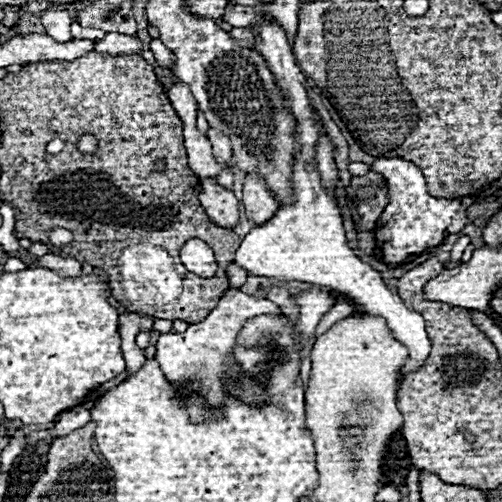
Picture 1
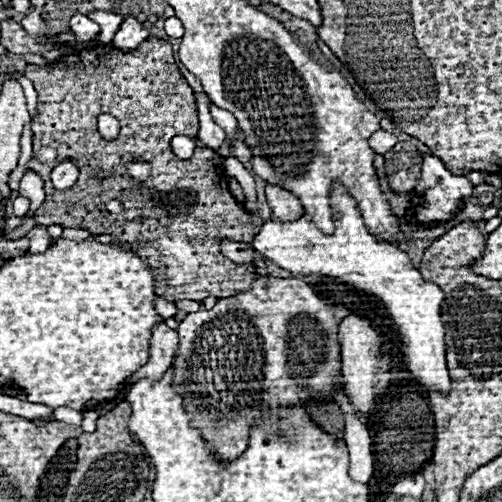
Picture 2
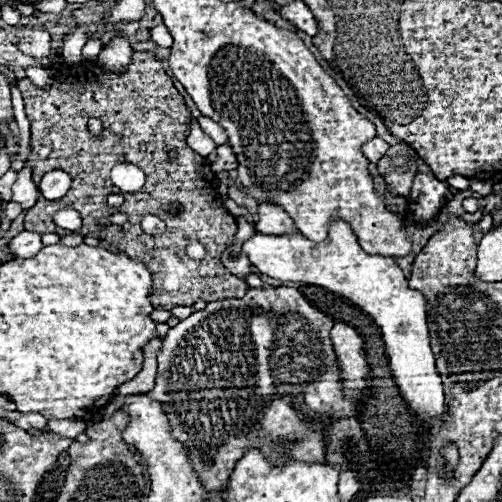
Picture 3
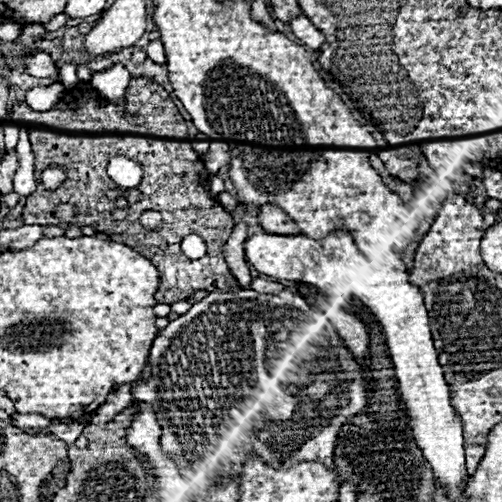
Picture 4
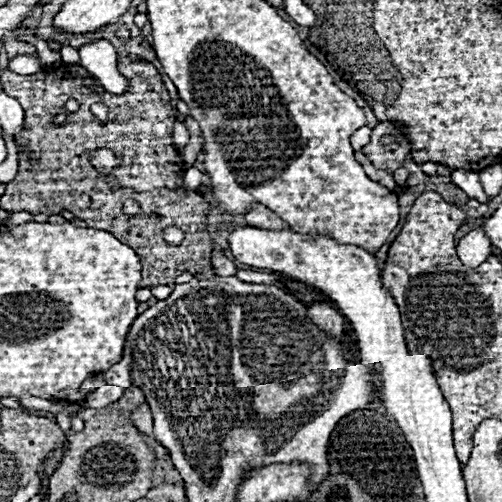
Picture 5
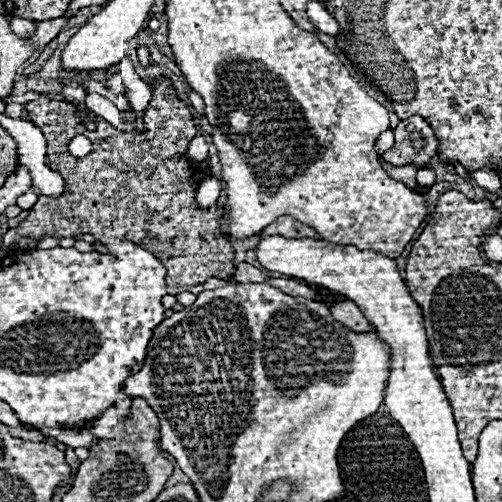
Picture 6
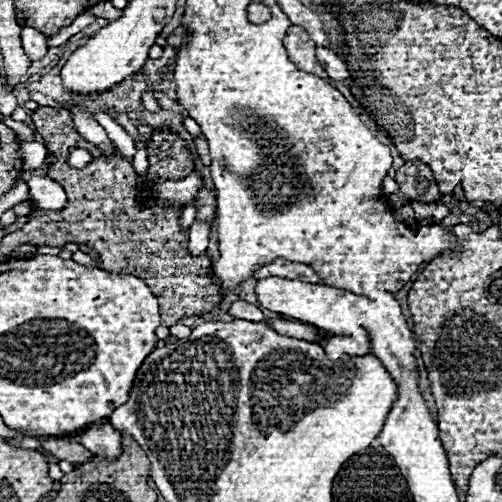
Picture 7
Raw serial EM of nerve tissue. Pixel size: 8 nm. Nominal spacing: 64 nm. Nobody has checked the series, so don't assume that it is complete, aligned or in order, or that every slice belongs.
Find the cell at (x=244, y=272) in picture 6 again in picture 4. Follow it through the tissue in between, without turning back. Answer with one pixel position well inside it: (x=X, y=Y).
(x=233, y=254)

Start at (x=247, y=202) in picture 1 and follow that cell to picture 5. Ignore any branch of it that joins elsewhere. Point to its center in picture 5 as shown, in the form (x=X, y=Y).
(x=260, y=217)

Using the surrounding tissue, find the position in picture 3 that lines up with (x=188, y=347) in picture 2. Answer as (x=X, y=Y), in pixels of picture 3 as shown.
(x=178, y=355)

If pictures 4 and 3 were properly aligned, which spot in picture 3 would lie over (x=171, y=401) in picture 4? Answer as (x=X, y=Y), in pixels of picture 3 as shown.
(x=174, y=401)

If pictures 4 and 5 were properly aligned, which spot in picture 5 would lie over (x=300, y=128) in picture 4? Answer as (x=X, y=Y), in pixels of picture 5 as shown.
(x=283, y=100)

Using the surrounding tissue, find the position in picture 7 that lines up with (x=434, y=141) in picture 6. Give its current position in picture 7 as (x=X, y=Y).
(x=434, y=187)

